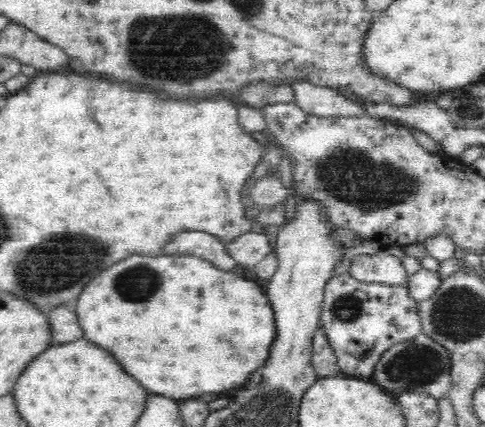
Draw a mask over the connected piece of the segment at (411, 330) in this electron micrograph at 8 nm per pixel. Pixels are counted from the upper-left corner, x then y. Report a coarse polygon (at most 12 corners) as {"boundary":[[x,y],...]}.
{"boundary":[[334,274],[321,329],[346,376],[422,333],[408,283]]}

